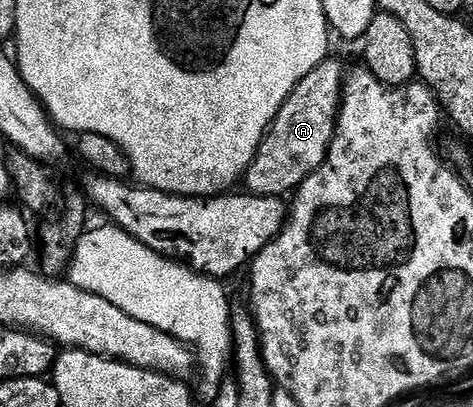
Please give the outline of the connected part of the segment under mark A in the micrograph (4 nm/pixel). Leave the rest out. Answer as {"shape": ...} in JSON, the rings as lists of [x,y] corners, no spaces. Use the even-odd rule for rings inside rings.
{"shape":[[[334,57],[324,59],[309,77],[302,79],[293,89],[293,93],[281,105],[277,117],[271,122],[271,128],[267,130],[267,136],[261,141],[257,149],[255,159],[249,165],[245,176],[246,190],[252,195],[278,195],[290,196],[298,191],[308,177],[325,161],[325,157],[331,148],[331,142],[335,136],[335,125],[339,122],[339,107],[343,103],[343,81],[345,67],[342,67]]]}

